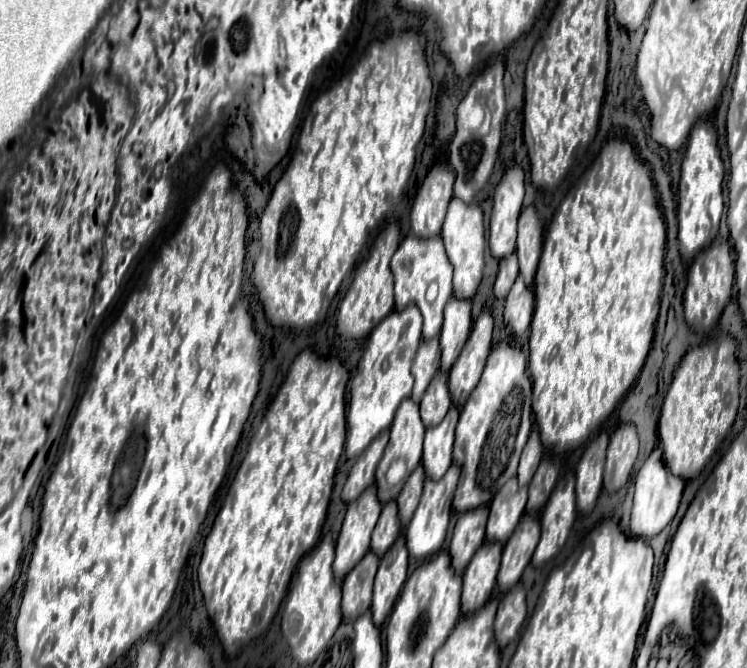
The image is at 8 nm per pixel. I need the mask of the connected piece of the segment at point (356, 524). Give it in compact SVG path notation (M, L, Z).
M367 487L355 501L347 505L347 513L335 549L333 561L335 577L343 579L355 567L357 559L361 559L365 551L369 551L371 531L379 519L379 513L381 501L377 499L375 487Z

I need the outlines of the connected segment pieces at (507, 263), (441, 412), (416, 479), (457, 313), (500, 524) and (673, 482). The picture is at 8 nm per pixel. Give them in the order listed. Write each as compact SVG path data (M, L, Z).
M511 253L509 257L503 257L499 261L499 273L497 273L497 281L495 281L495 297L505 299L505 295L509 293L509 287L513 285L513 279L517 275L519 275L517 257L515 257L515 253Z
M441 369L431 379L419 407L421 407L421 421L425 427L437 425L445 417L447 409L451 407L449 389L447 389L447 375Z
M419 463L411 475L407 477L399 497L397 497L397 505L399 505L399 517L401 517L401 525L405 529L405 523L409 521L409 515L413 515L413 507L417 507L419 503L419 495L421 495L421 487L425 481L425 469L423 463Z
M455 295L447 301L443 309L441 327L441 369L447 373L455 363L461 347L465 345L471 331L471 301L457 299Z
M509 479L489 505L487 541L505 543L517 527L527 505L527 487L519 487L517 479Z
M657 445L651 451L651 455L647 457L647 461L633 475L633 485L635 485L635 495L633 495L633 511L631 511L631 535L649 539L673 521L673 517L677 513L677 507L679 507L679 501L681 501L685 481L681 477L673 475L665 467L661 447Z

